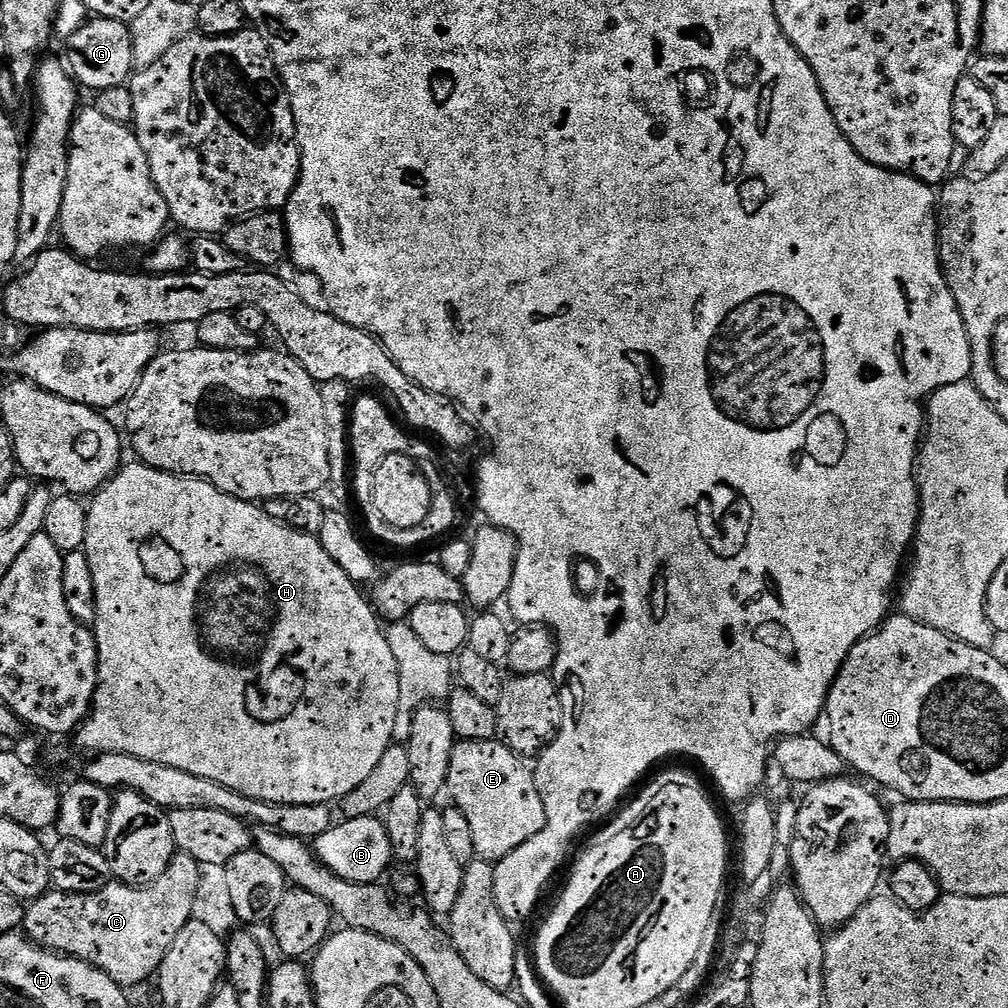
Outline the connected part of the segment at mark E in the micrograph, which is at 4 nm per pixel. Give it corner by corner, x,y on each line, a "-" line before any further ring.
499,739
483,740
482,742
474,742
473,740
462,740
457,743
454,751
452,751
452,758
450,760
450,774
448,775
448,787
446,789
447,795
452,795
451,803
458,809
462,810
462,814
466,814
466,822
470,822
470,831
474,838
474,850
477,857
489,862
499,862
505,860
507,856
514,850
518,850
518,846
522,846
530,838
539,836
543,832
546,822
546,806
542,806
542,794
536,785
536,778
531,767
527,768
525,761
517,752
510,750

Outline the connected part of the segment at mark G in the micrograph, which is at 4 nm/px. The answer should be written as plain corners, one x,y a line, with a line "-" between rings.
89,19
66,41
66,47
70,50
66,57
69,71
83,89
112,90
125,85
133,75
136,59
131,27
116,19

